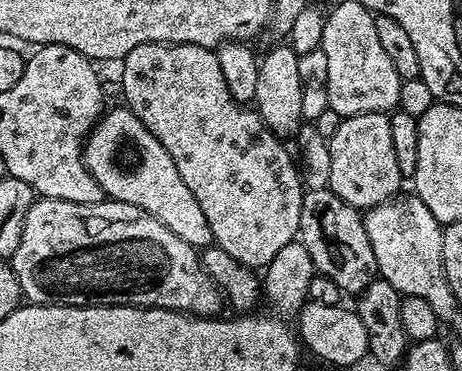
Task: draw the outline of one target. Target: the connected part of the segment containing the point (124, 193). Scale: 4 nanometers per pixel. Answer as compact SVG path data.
M129 108L122 110L107 109L98 119L97 126L90 132L84 147L84 157L88 172L100 184L103 195L107 199L124 204L136 204L136 208L144 208L148 216L160 220L168 232L180 236L184 244L195 248L205 248L214 241L212 228L208 228L208 220L196 204L196 196L192 196L188 184L180 180L180 172L176 172L176 164L172 164L172 156L144 128L144 124Z

